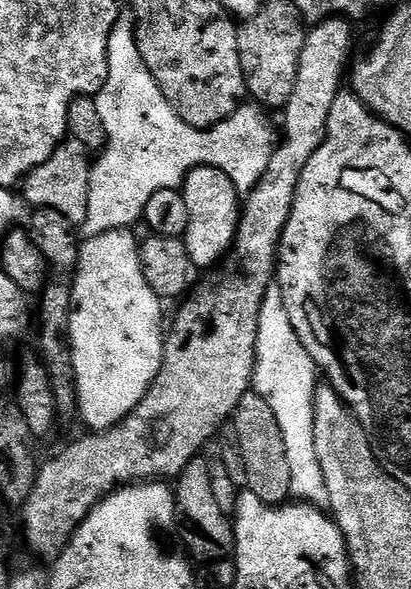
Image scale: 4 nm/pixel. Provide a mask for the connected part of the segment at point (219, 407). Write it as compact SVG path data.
M343 16L327 18L324 22L315 23L305 33L304 43L302 44L302 56L298 60L298 80L294 80L294 92L290 92L290 100L285 104L282 111L284 117L284 139L279 139L278 145L273 149L266 172L258 180L258 184L253 190L247 191L246 197L242 202L240 212L240 223L236 229L236 240L234 243L234 254L244 258L244 274L240 274L237 278L224 278L217 286L212 286L209 290L200 290L180 311L176 314L176 319L171 319L170 329L167 331L164 339L164 359L162 360L162 368L158 372L158 376L154 376L154 384L150 384L150 388L146 392L146 396L142 396L142 400L134 408L134 412L130 412L119 422L117 426L111 426L108 430L97 430L95 432L85 433L85 438L80 438L77 442L72 442L65 448L61 454L56 454L48 463L41 465L36 471L36 479L34 480L34 488L30 492L30 496L25 500L22 507L24 513L24 542L28 545L28 550L32 554L37 554L41 558L39 561L44 564L51 564L56 561L58 556L62 556L62 552L70 544L70 540L74 536L74 532L86 520L88 513L102 501L107 494L121 486L130 486L138 482L150 482L153 480L175 480L180 477L181 472L186 468L186 464L190 464L194 459L201 457L204 445L208 441L215 439L217 435L225 429L224 421L231 419L235 415L238 404L242 400L242 396L246 396L254 386L254 371L256 368L256 345L258 344L258 312L262 308L262 300L266 296L269 286L273 285L274 275L278 269L278 247L280 237L284 235L284 229L288 223L288 217L292 211L294 204L294 196L298 188L298 180L302 176L302 168L306 168L306 164L310 164L310 156L314 156L314 152L318 152L318 148L328 137L328 121L330 120L330 108L334 108L334 100L337 94L341 93L342 86L340 80L345 79L346 67L349 65L348 56L352 48L352 26L353 23Z

